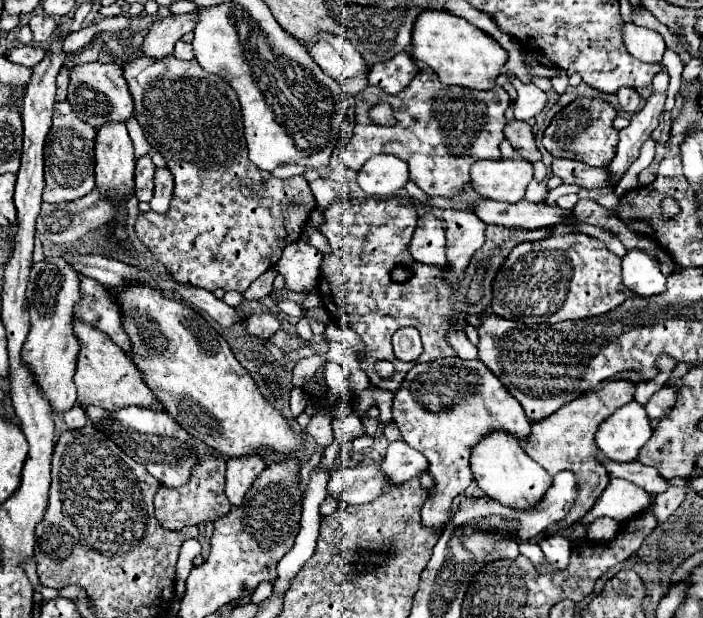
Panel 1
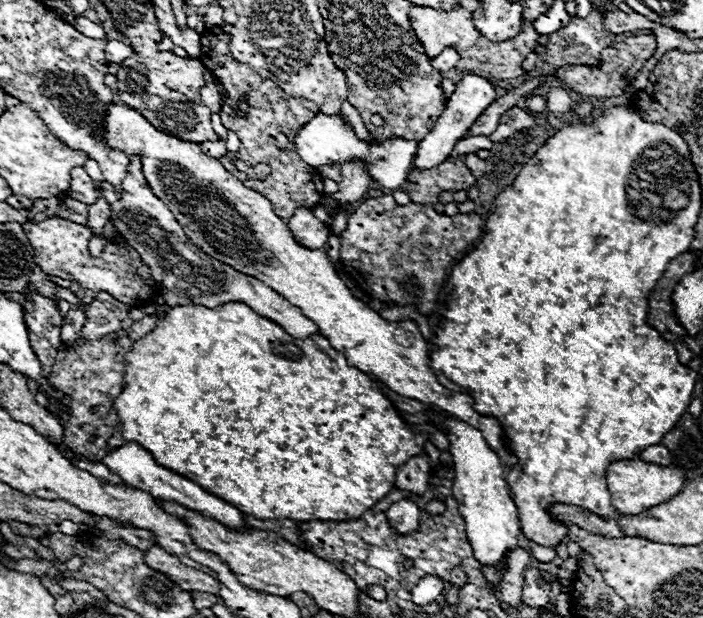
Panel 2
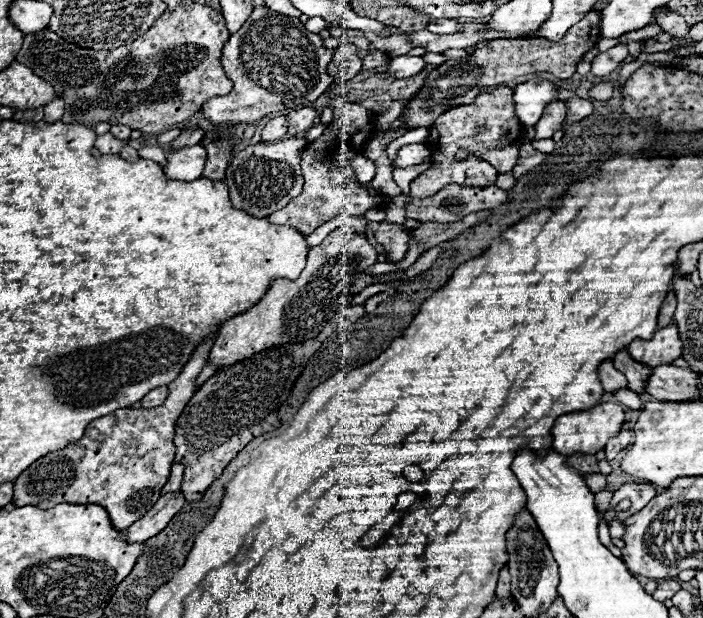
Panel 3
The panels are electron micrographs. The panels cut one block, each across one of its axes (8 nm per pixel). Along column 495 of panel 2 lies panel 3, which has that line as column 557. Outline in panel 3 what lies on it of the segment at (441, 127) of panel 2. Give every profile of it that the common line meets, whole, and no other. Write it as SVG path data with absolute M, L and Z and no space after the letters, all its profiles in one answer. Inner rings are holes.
M528 80L514 88L516 114L524 122L524 126L536 126L544 108L556 100L558 100L558 90L550 80L542 82Z

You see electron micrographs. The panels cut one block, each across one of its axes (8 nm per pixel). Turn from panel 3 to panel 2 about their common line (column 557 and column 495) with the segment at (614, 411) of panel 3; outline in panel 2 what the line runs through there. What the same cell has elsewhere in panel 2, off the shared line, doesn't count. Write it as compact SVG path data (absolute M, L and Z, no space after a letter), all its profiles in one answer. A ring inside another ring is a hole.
M112 104L108 108L104 128L110 148L126 154L134 152L142 158L144 176L152 192L172 210L188 238L196 242L196 246L200 246L208 256L226 262L242 274L262 280L288 302L298 306L310 320L318 324L320 334L324 334L328 342L358 370L370 372L370 376L378 378L396 394L432 404L478 428L504 466L518 462L516 456L508 454L504 448L504 436L498 420L480 416L472 408L472 396L448 390L436 380L428 366L428 348L424 338L418 336L414 340L411 332L398 328L396 322L384 320L368 304L354 298L348 286L340 280L328 252L324 248L310 250L300 246L284 220L274 214L272 204L262 194L246 188L216 158L206 156L198 144L156 130L144 116L128 106Z

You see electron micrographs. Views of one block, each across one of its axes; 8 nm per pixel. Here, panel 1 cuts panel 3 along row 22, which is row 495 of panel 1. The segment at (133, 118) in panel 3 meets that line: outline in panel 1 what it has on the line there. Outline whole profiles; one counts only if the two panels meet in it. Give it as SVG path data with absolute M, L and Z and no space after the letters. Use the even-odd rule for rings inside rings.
M206 454L200 456L196 466L192 468L188 484L180 488L168 488L160 484L156 496L154 496L154 508L156 508L156 520L168 528L168 530L182 530L186 526L206 526L222 516L228 514L232 504L228 502L224 494L224 474L226 474L226 460L222 456Z

